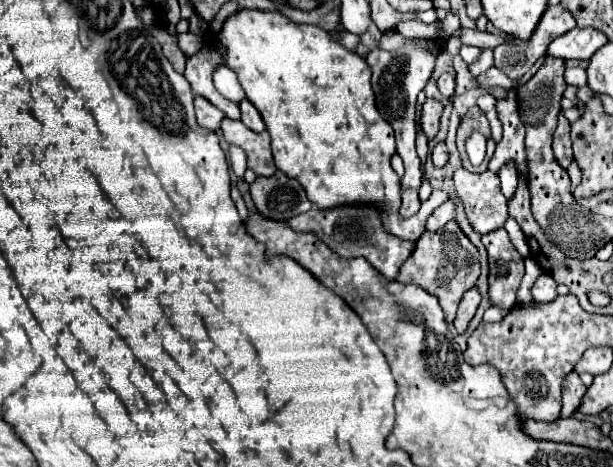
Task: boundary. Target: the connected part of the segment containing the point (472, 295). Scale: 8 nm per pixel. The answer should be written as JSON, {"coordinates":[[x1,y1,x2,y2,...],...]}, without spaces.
{"coordinates":[[472,287,470,291,464,293,464,297,462,297,462,301,460,301,458,315,456,315,456,319,454,319,456,333,464,333,464,331,466,331,466,327,468,327,470,319,474,317,478,305,480,305,480,293,478,293,476,287]]}

